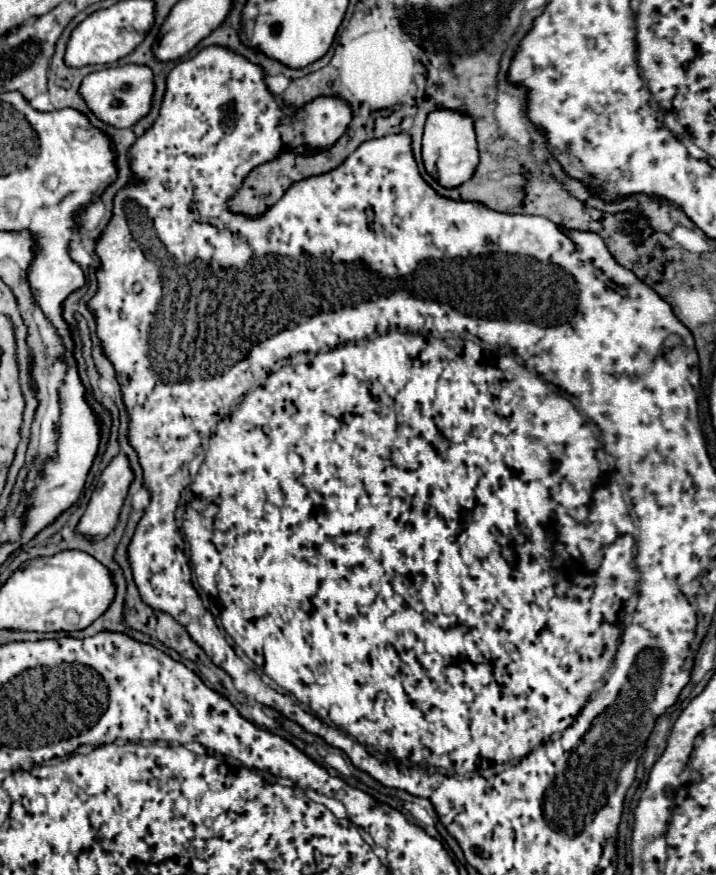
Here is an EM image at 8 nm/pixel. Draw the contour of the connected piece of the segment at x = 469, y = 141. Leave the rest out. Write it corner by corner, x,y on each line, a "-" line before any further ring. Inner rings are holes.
436,108
428,114
424,136
422,136
422,162
426,172
444,188
458,188
468,182
478,166
478,144
474,120
450,108

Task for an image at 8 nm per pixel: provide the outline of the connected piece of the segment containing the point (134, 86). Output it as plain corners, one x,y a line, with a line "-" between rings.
138,64
104,68
104,70
88,74
82,80
78,92
86,100
88,108
92,110
92,114
98,120
102,120
104,124
114,126
114,128
130,128
150,110
152,94
154,94
154,76
152,76
150,68
144,68

